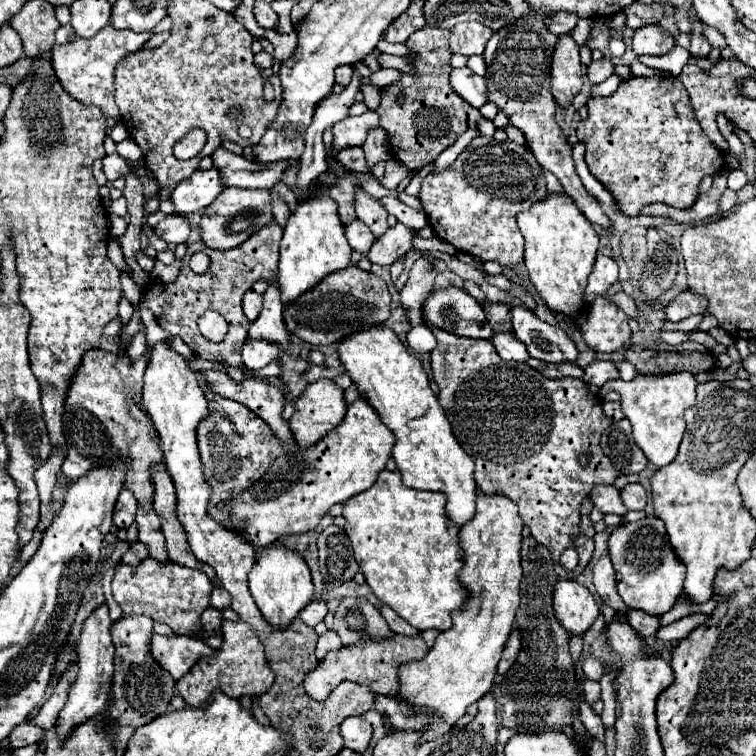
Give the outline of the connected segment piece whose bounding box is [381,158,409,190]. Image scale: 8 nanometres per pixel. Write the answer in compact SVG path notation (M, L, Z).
M391 160L391 162L387 162L387 166L385 166L385 180L381 180L381 184L385 186L385 188L389 188L389 190L395 190L397 188L397 184L403 180L403 178L407 178L409 176L409 170L407 170L407 166L403 166L399 160Z

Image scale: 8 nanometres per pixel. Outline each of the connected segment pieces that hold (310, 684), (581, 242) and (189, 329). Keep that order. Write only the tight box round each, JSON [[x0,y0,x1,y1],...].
[[305,636,429,700],[517,192,599,318],[119,222,283,366]]

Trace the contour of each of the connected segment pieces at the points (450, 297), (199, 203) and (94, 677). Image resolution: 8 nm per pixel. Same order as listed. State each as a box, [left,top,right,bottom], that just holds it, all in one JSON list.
[[425,286,495,340],[171,168,223,214],[57,604,115,738]]

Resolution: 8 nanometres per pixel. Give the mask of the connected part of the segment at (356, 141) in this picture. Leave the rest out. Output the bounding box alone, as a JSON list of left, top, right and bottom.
[333,110,381,152]

